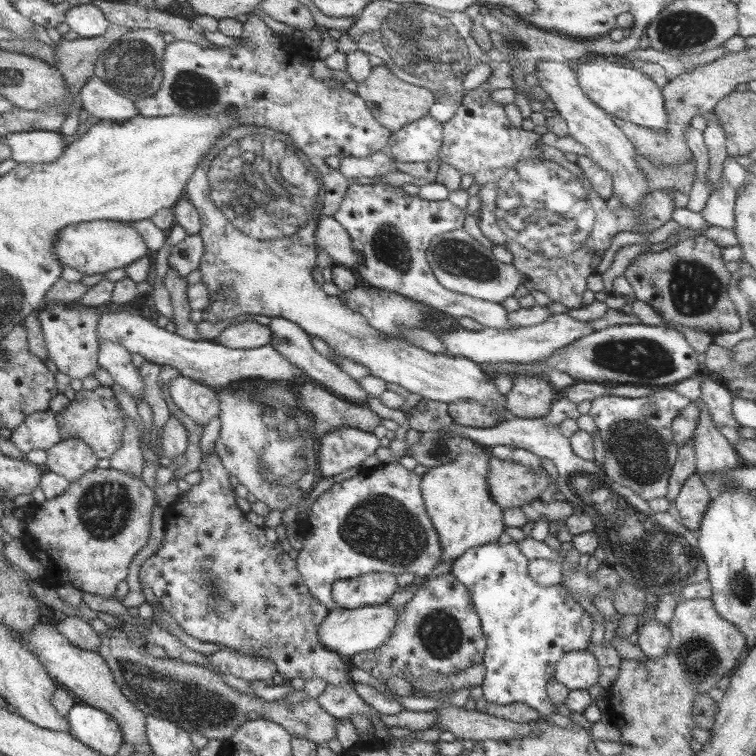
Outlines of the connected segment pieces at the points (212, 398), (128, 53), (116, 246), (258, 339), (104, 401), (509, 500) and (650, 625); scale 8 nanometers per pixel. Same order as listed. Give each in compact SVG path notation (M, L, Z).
M179 375L169 380L168 392L176 406L200 424L202 430L208 424L209 418L220 414L218 392L203 383Z
M151 28L128 30L94 61L93 74L130 101L136 102L154 96L160 90L164 78L162 60L167 44L162 36L163 33Z
M101 220L73 224L59 232L56 242L56 253L61 259L61 264L76 268L78 272L86 276L105 274L109 270L114 270L114 268L126 268L141 256L150 255L148 252L150 252L150 249L146 246L138 231L130 225L126 225L123 221Z
M242 321L225 328L213 342L226 348L251 350L268 345L273 339L269 325L254 321Z
M100 385L94 390L82 389L75 399L56 415L60 424L61 440L82 439L100 458L110 458L123 443L124 411L114 397L111 387Z
M498 457L490 458L490 472L488 474L488 483L490 493L493 500L496 501L501 508L521 508L523 504L539 498L540 493L546 490L551 479L544 468L526 468L519 461L502 460Z
M650 620L637 629L637 645L643 650L648 660L657 659L669 650L672 631L658 620Z

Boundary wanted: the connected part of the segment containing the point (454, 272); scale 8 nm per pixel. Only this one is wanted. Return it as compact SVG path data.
M464 228L435 236L426 254L428 264L432 266L438 282L450 292L467 294L472 298L502 305L502 301L513 296L521 284L520 273L512 263L498 262L491 250L476 241Z

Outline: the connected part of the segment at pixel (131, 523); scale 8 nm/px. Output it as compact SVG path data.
M96 467L81 476L76 482L69 483L67 491L60 496L52 499L46 499L43 503L33 504L32 509L28 511L28 516L25 518L25 525L28 529L28 534L34 537L34 548L36 553L34 556L40 563L43 576L38 582L43 587L58 588L60 586L72 586L83 592L90 592L90 594L100 595L106 599L114 598L116 594L116 586L128 576L128 568L132 565L132 558L136 558L138 552L146 547L149 543L149 537L152 535L152 518L153 510L156 506L156 497L154 491L144 483L142 477L133 475L132 473L120 472L117 469L109 467L108 469L101 469Z

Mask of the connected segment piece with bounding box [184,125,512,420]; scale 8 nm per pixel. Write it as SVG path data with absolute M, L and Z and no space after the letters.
M238 125L222 133L221 139L194 171L184 195L186 200L193 202L201 216L199 235L205 243L205 255L199 270L208 298L208 306L204 309L221 319L240 314L263 314L270 318L280 316L295 322L311 338L318 337L326 342L331 351L366 365L372 376L398 384L420 395L422 400L448 405L457 400L475 400L482 406L491 406L504 420L510 418L512 413L508 410L506 397L494 384L494 378L484 372L477 361L463 356L426 352L408 344L403 338L392 339L373 328L360 312L354 312L339 297L330 296L322 284L318 284L320 248L316 230L321 217L326 216L324 187L322 176L311 163L306 164L302 150L282 132L256 125Z

